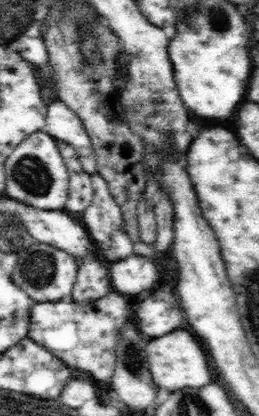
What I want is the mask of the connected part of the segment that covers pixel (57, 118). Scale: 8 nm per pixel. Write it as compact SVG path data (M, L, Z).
M59 99L46 106L45 132L79 151L79 159L83 169L91 175L95 174L96 155L91 149L92 142L85 130L82 119Z

